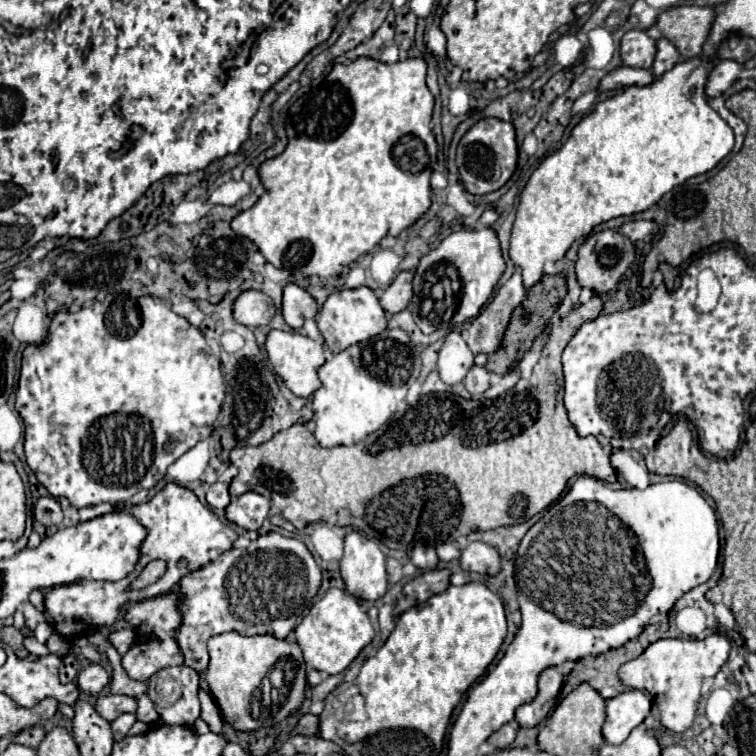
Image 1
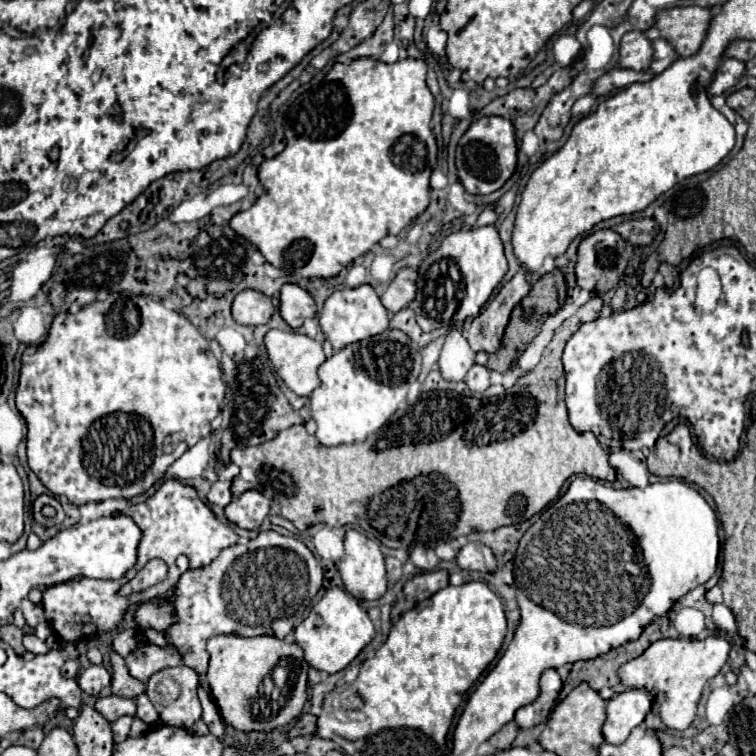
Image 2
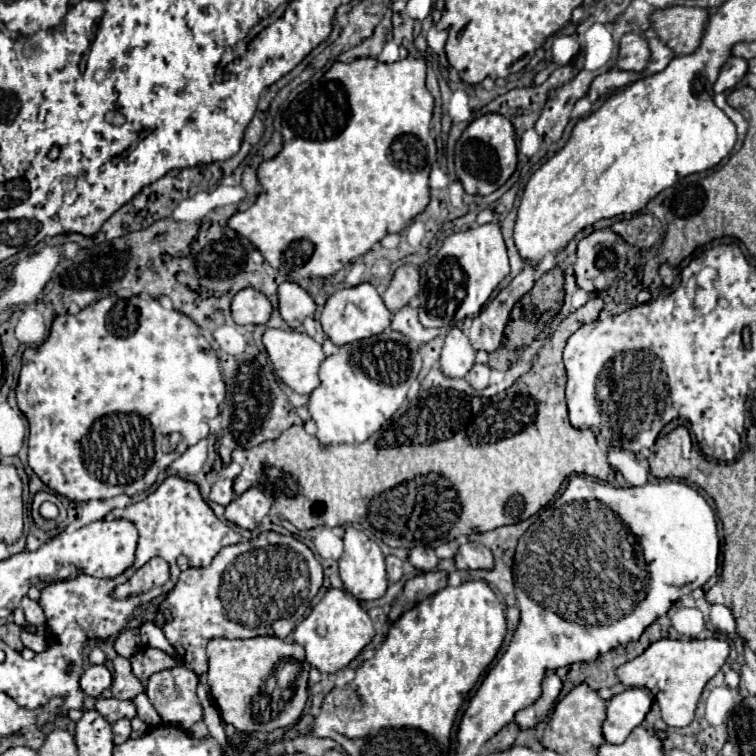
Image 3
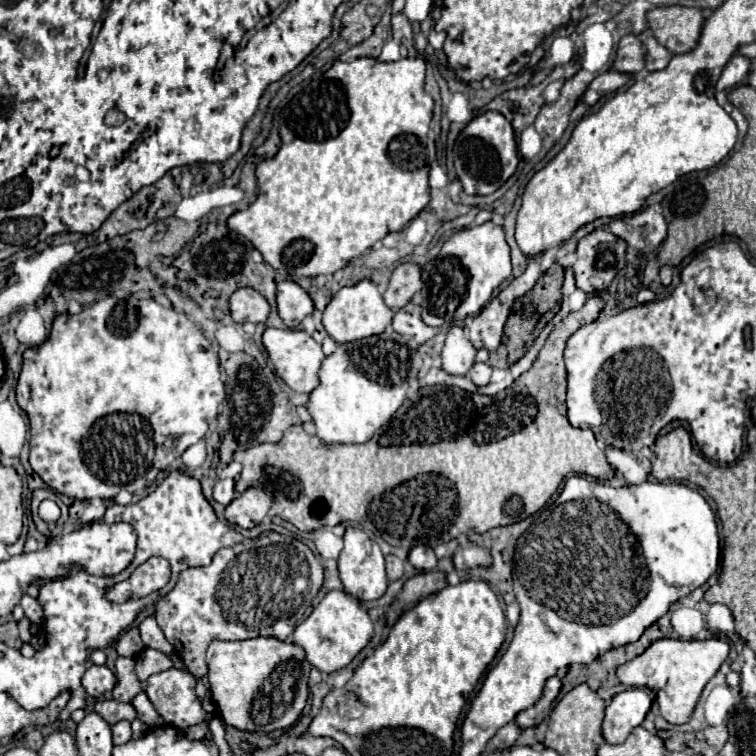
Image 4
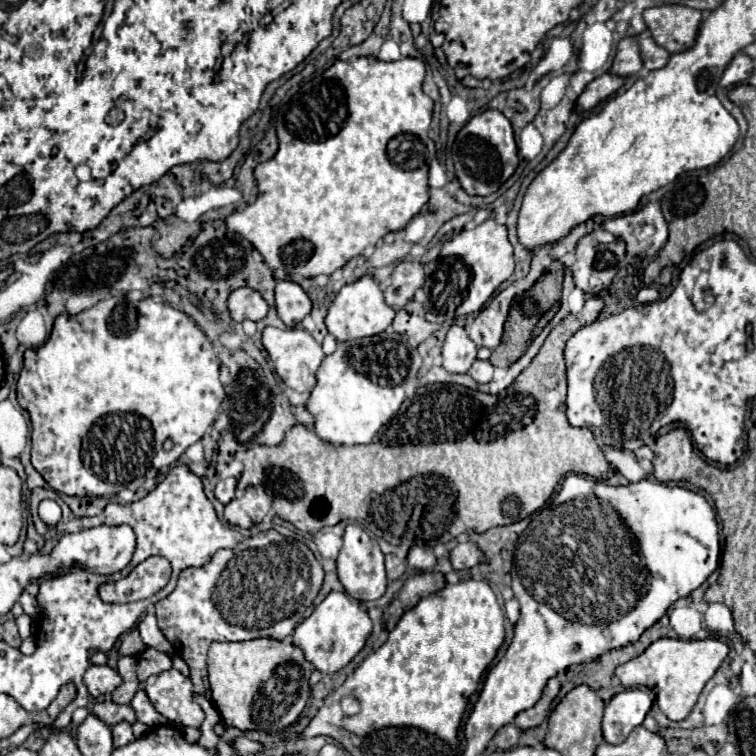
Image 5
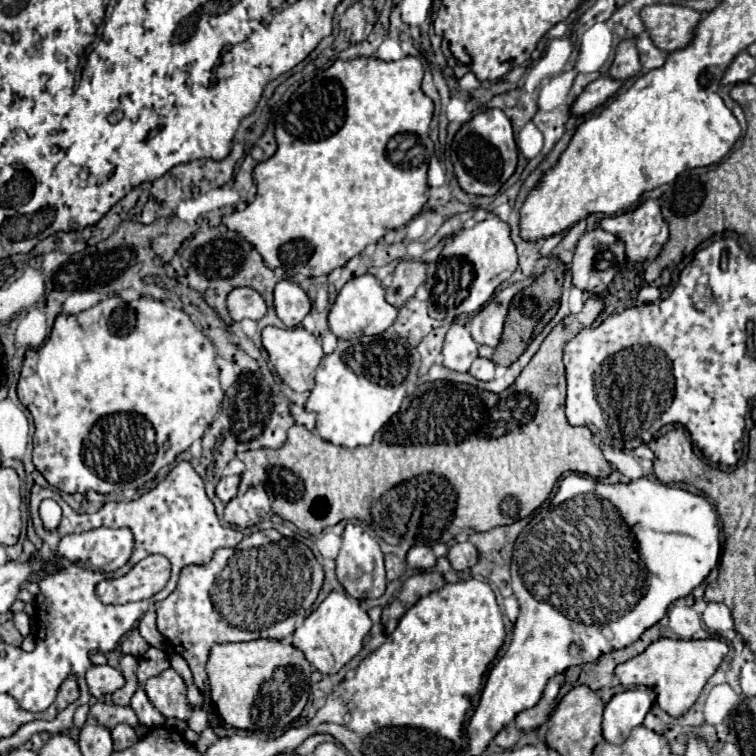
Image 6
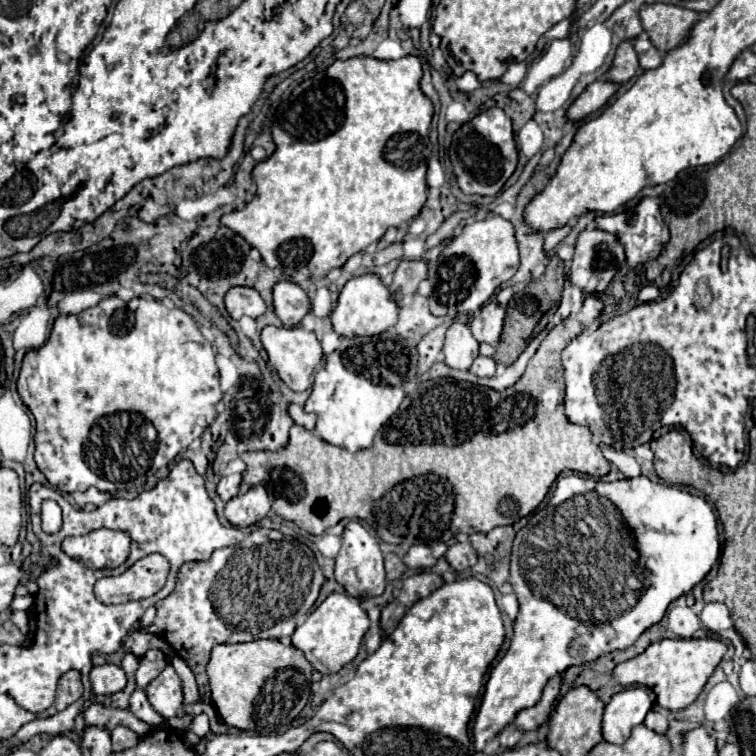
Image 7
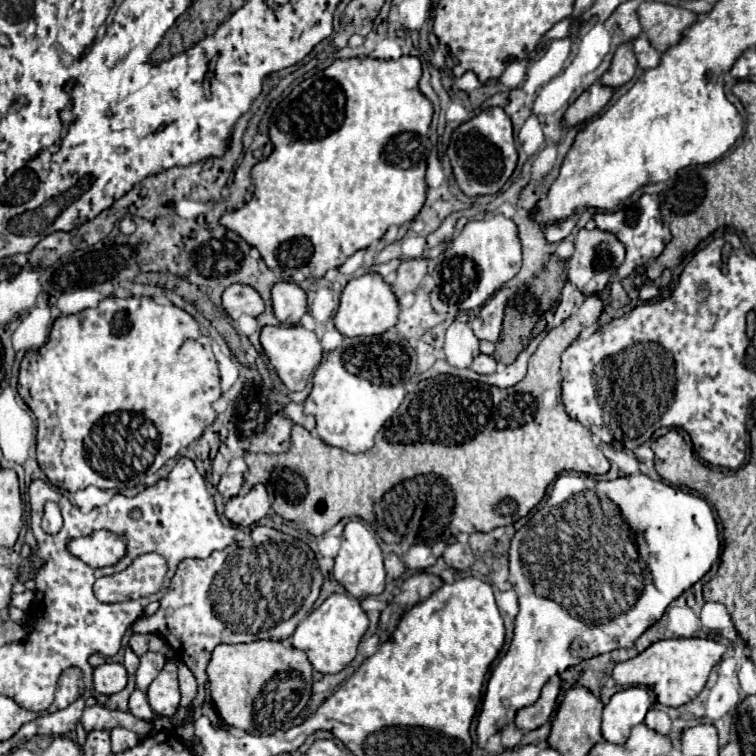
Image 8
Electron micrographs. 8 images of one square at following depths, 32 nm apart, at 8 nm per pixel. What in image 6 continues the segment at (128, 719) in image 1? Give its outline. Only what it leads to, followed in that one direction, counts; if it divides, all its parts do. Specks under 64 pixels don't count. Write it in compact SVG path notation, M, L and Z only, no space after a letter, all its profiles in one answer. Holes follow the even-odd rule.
M118 724L112 730L112 742L114 742L114 750L124 750L132 744L136 744L138 734L128 726L128 724Z

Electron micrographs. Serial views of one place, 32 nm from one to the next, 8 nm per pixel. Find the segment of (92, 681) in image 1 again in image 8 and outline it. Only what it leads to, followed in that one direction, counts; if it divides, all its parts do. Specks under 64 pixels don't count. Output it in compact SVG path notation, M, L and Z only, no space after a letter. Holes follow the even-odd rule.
M106 662L94 668L94 688L96 692L110 696L126 686L126 668L116 662Z

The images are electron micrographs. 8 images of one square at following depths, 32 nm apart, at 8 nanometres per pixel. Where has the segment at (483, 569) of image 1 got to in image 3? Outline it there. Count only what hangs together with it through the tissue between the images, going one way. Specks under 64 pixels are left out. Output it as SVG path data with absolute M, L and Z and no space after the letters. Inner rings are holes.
M476 542L462 544L454 556L454 562L456 562L458 570L466 570L466 568L490 570L494 566L492 552L488 552L488 548L484 548L482 544L476 544Z

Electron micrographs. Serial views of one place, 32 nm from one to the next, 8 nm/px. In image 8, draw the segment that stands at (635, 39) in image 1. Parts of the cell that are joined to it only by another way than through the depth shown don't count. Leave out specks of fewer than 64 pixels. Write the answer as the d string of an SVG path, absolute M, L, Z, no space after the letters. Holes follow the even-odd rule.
M622 44L622 46L618 46L610 68L600 76L600 84L610 86L610 88L620 88L626 82L630 82L634 72L636 72L634 52L628 44Z

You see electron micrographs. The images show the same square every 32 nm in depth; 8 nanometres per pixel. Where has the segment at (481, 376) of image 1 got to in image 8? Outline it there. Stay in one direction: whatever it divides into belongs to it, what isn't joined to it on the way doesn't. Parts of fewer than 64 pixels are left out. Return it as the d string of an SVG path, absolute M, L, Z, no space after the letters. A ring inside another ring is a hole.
M478 354L472 362L472 370L478 374L492 374L496 370L496 360L488 354Z

